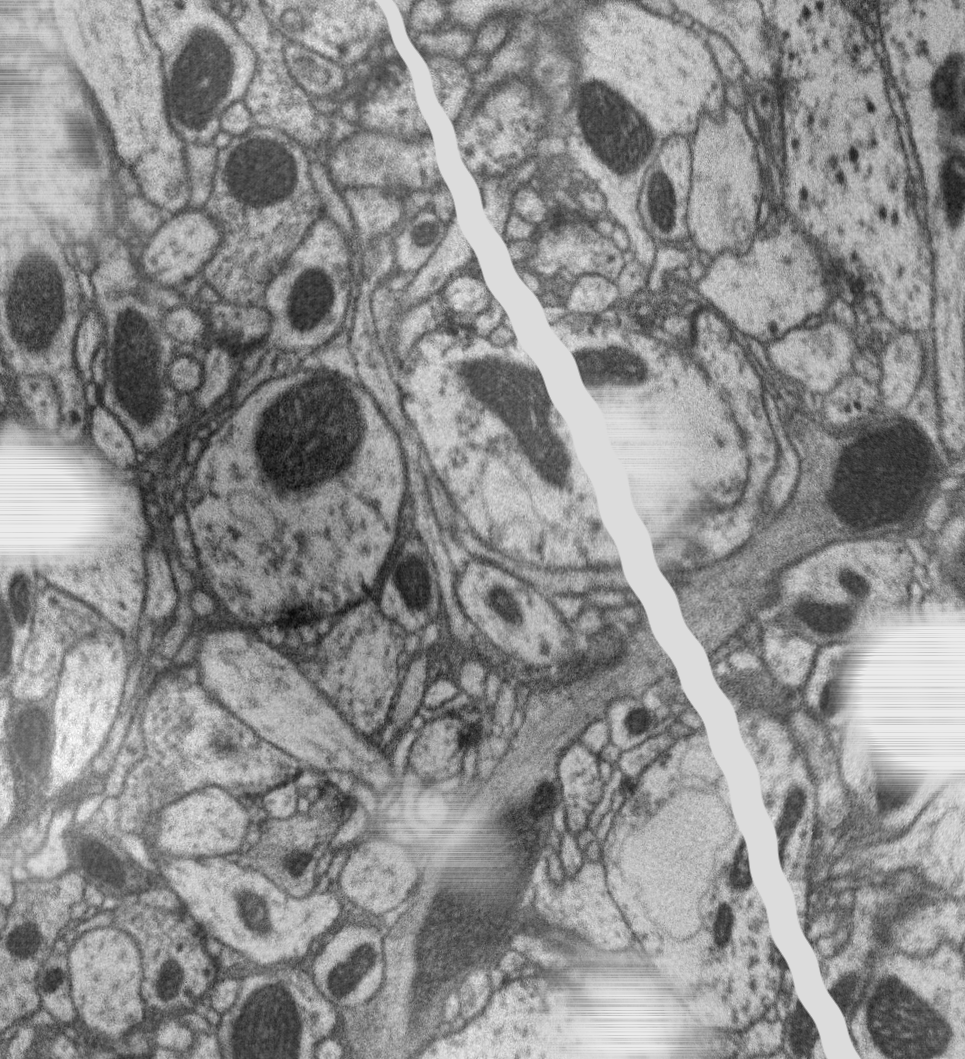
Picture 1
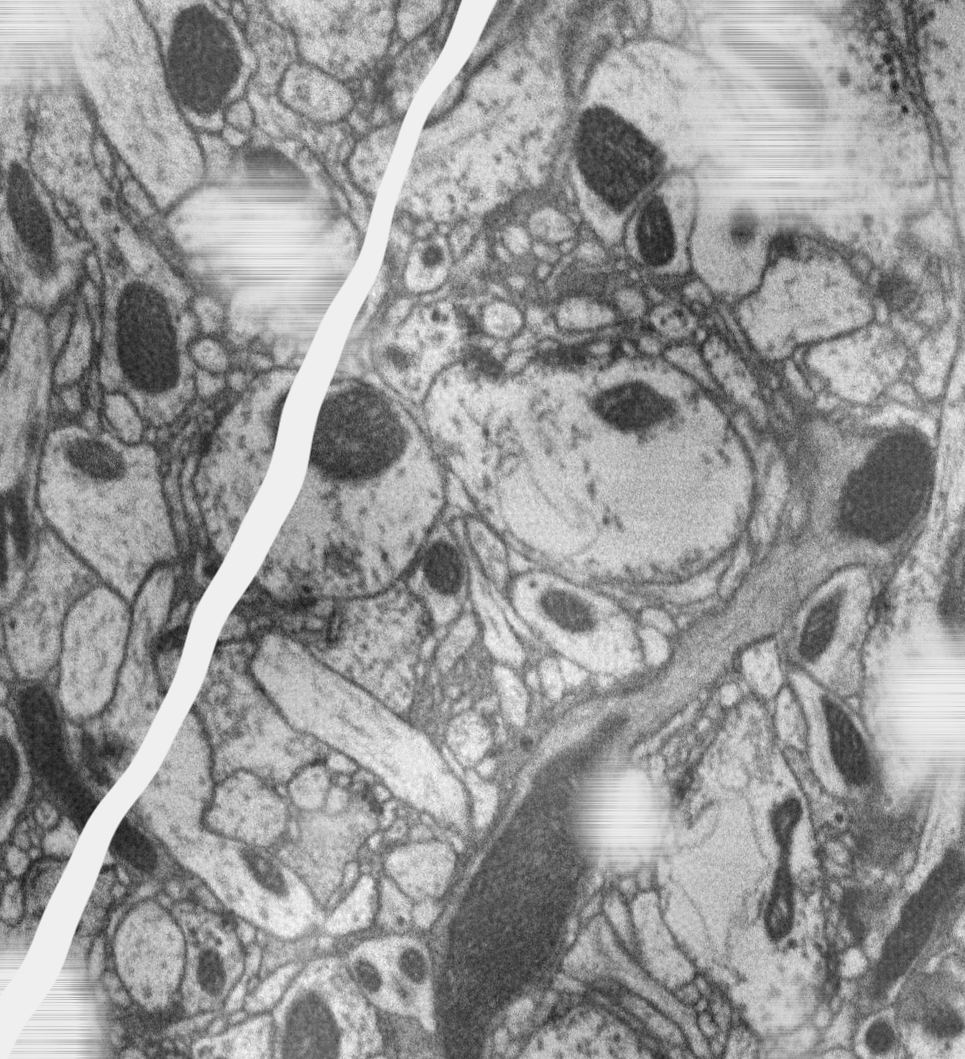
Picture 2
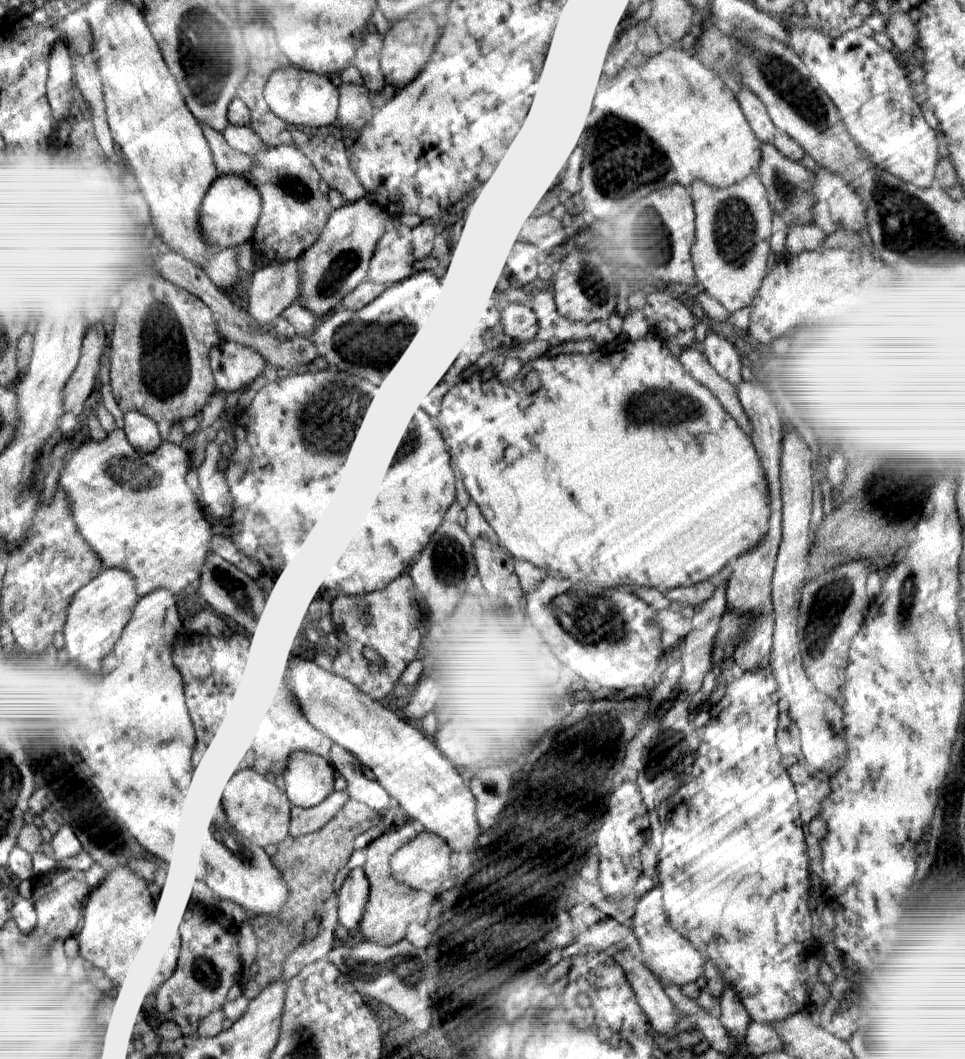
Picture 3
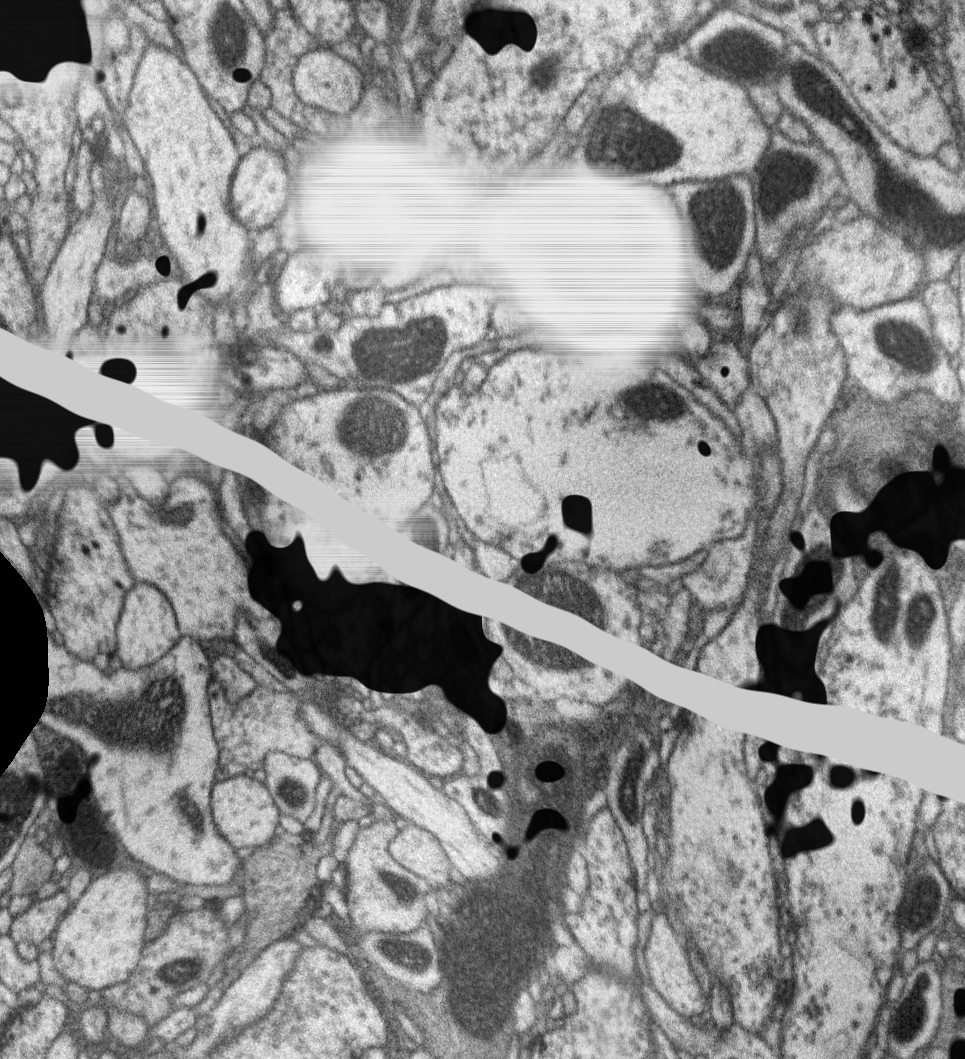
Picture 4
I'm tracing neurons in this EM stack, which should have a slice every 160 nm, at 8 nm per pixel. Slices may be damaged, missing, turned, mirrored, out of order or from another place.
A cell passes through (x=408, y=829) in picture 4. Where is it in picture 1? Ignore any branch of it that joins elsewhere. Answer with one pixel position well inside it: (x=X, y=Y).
(x=377, y=873)

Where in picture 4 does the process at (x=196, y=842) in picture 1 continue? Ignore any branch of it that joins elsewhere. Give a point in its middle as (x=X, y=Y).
(x=243, y=808)

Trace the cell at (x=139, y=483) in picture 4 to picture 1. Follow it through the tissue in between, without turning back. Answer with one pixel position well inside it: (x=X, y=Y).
(x=107, y=433)

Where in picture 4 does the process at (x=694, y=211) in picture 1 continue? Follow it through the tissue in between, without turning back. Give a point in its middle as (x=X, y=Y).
(x=719, y=217)

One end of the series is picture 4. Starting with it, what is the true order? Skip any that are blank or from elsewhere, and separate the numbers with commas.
4, 3, 2, 1

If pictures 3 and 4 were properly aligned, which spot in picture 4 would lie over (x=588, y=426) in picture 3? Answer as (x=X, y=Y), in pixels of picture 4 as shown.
(x=554, y=420)

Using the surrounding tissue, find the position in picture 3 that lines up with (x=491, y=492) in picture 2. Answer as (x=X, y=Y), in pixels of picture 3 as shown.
(x=489, y=492)

